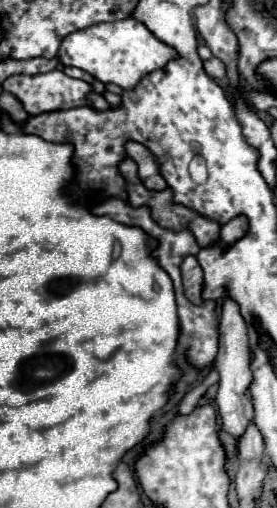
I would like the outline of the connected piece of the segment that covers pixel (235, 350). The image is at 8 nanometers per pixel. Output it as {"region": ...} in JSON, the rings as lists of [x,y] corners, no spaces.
{"region":[[[223,299],[223,311],[219,319],[219,353],[217,353],[217,371],[221,379],[219,379],[219,393],[215,401],[223,421],[223,429],[229,435],[233,435],[235,441],[245,433],[247,425],[253,421],[253,403],[247,393],[253,381],[249,361],[251,361],[251,349],[249,349],[245,319],[241,317],[239,305],[233,299]]]}

